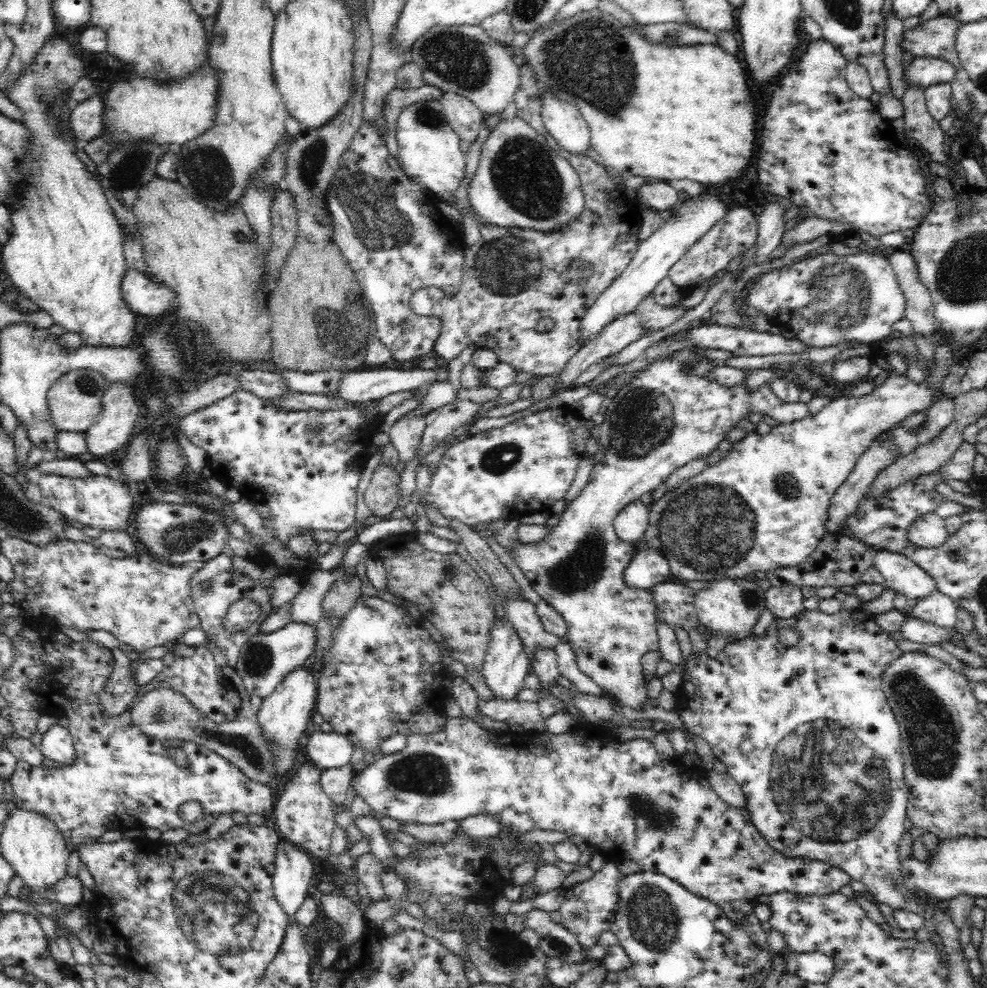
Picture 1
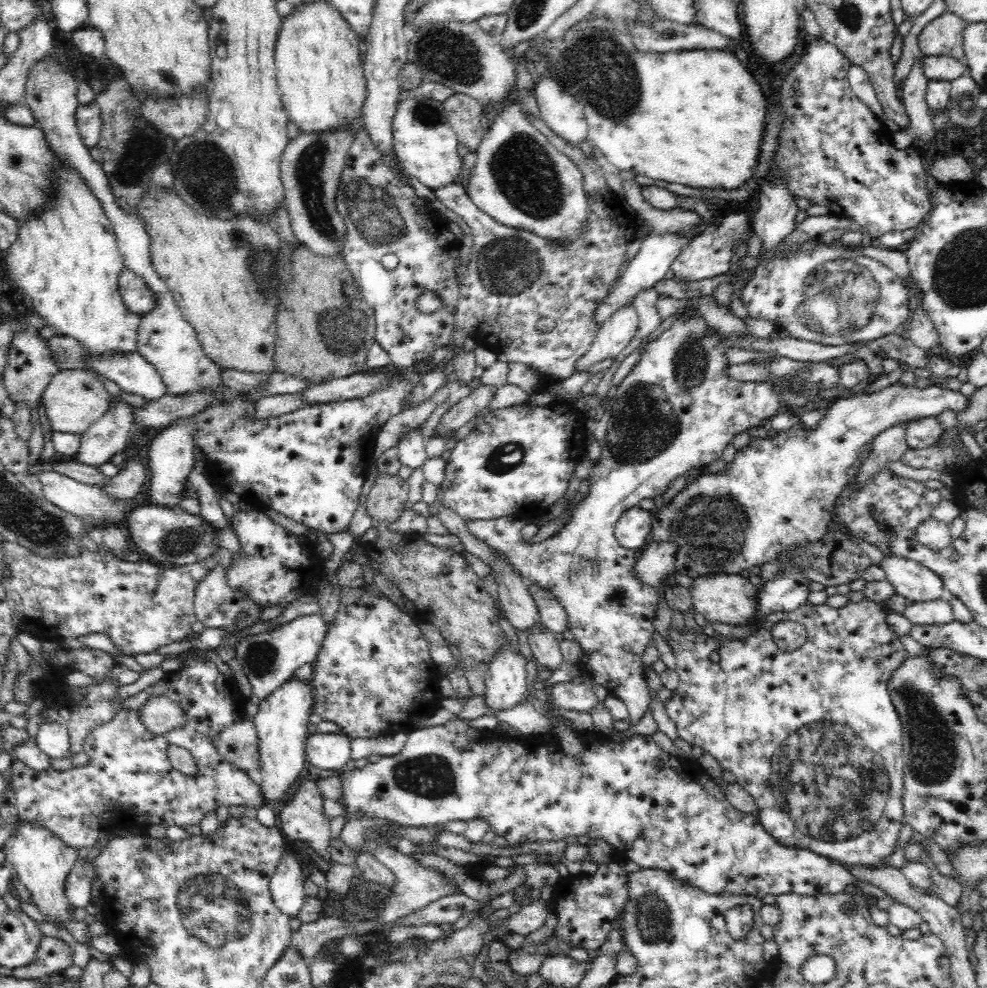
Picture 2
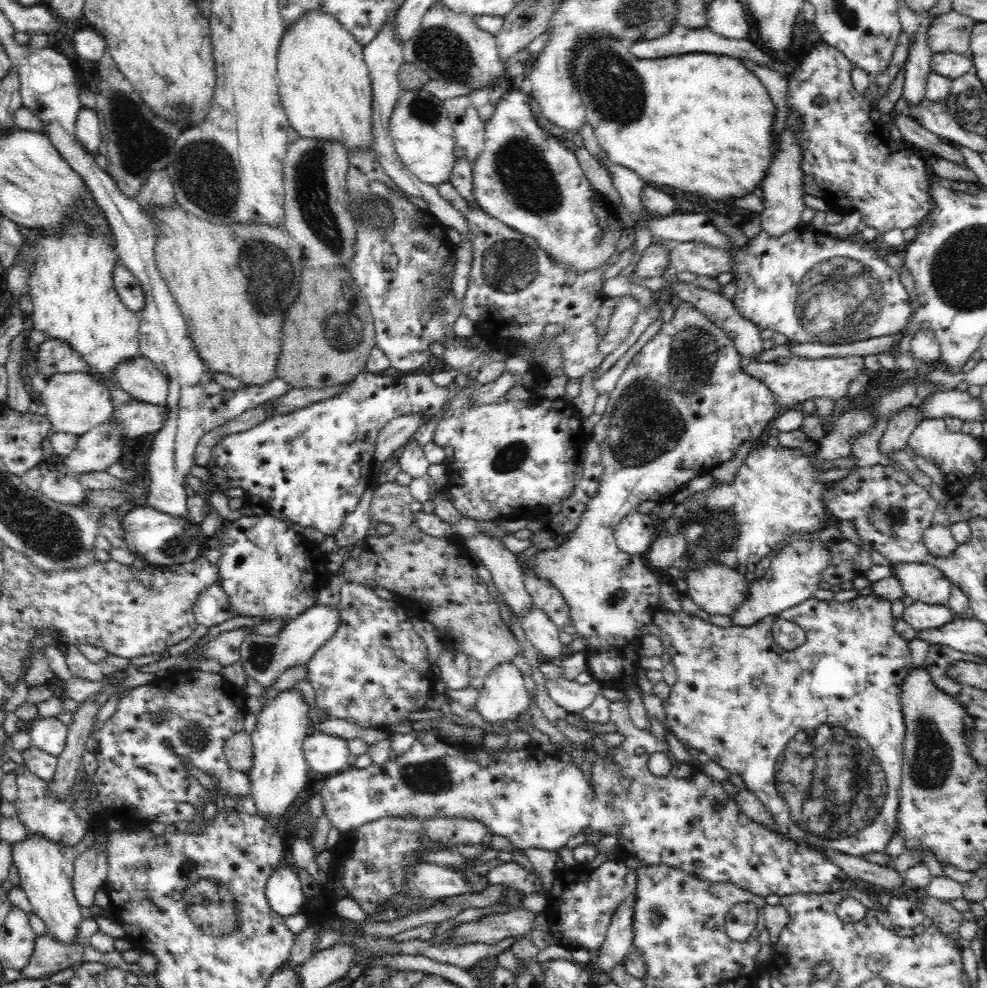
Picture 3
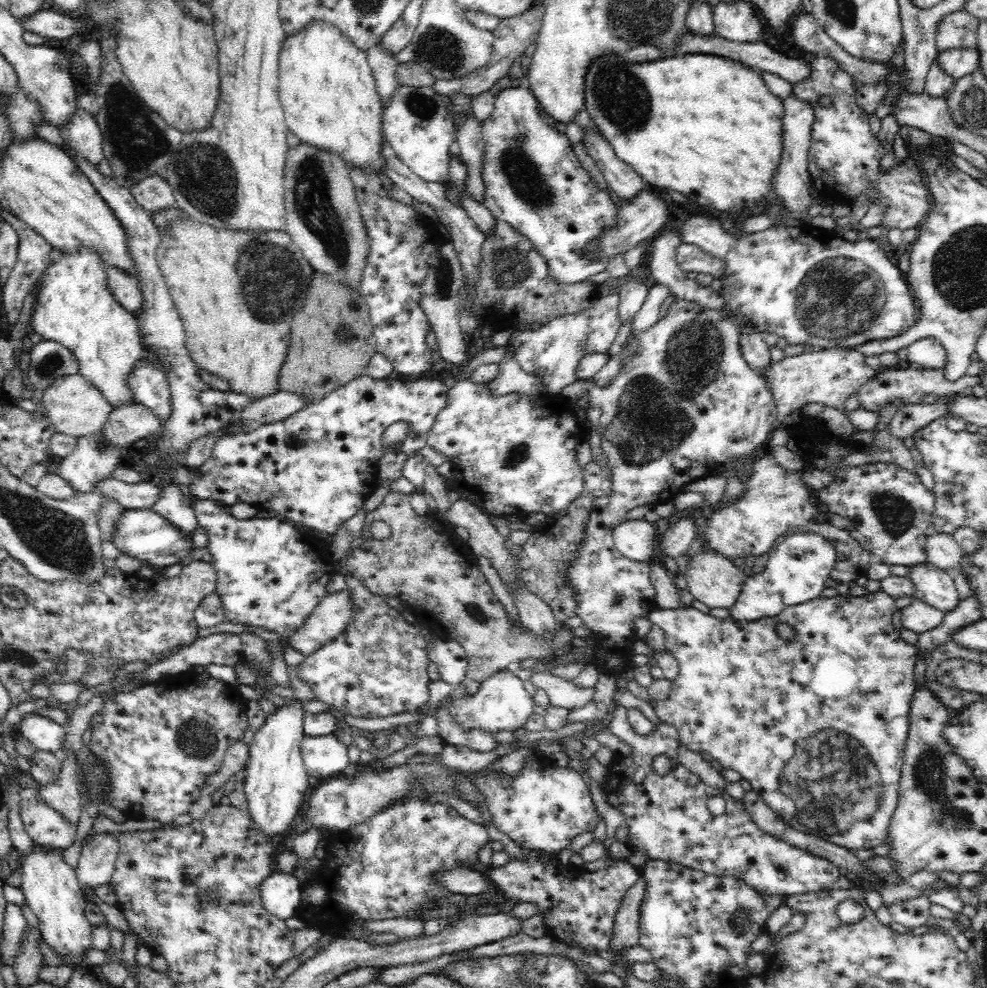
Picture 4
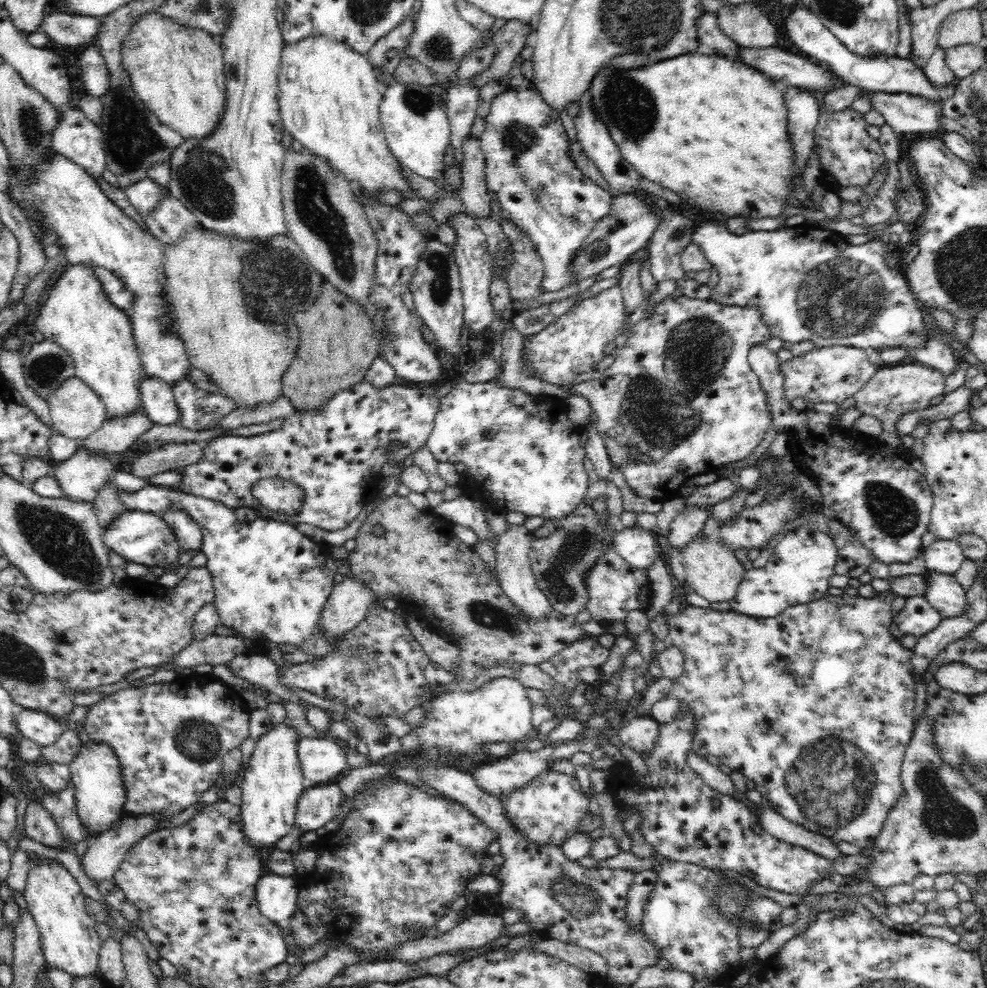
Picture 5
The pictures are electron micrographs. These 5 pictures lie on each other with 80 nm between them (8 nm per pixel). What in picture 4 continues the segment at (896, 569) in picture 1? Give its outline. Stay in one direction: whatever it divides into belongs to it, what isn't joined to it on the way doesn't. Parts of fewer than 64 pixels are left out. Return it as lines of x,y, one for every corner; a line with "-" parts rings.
926,563
909,567
906,577
914,585
914,598
946,613
958,604
958,593
950,572

